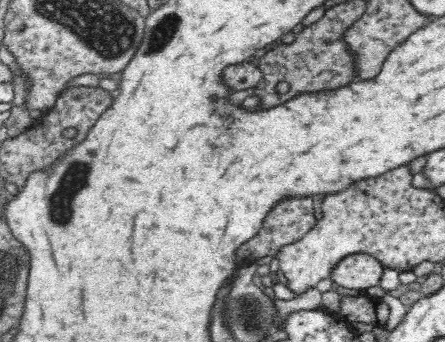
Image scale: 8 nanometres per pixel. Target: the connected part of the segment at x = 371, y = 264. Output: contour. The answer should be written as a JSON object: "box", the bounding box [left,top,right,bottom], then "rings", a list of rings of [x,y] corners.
{"box":[329,253,383,292],"rings":[[[354,253],[341,258],[329,278],[340,286],[355,288],[365,292],[368,286],[379,284],[382,276],[383,264],[372,255],[366,253]]]}

